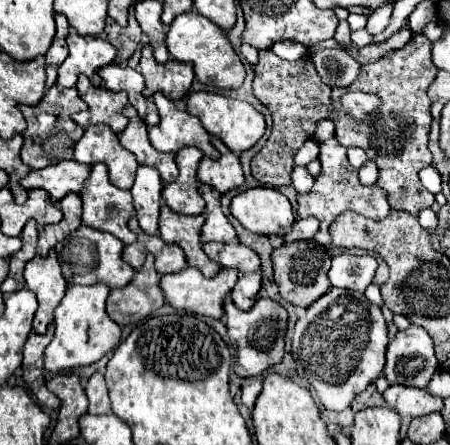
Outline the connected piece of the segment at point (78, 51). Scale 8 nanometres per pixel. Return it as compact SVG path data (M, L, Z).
M74 31L68 35L68 47L70 55L58 69L56 87L58 89L74 87L80 73L84 73L92 85L100 85L102 79L98 75L98 69L114 61L116 49L98 37L78 35Z

